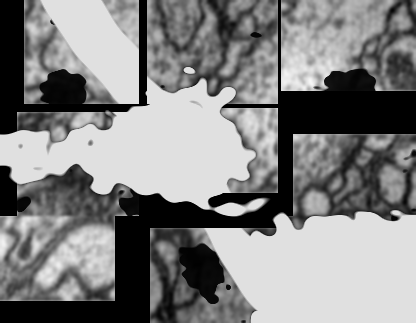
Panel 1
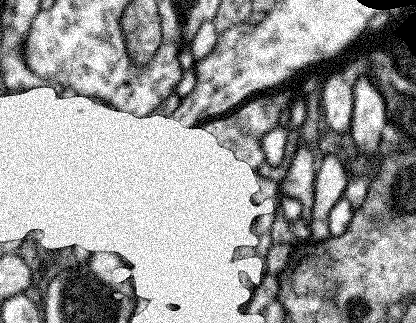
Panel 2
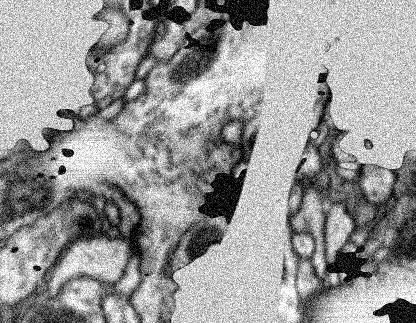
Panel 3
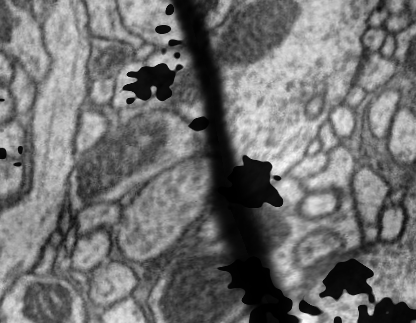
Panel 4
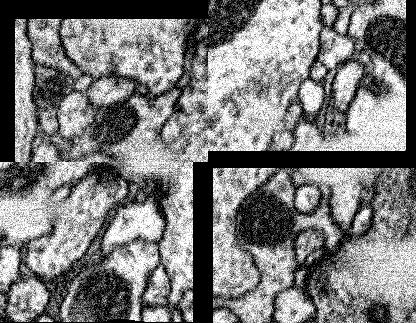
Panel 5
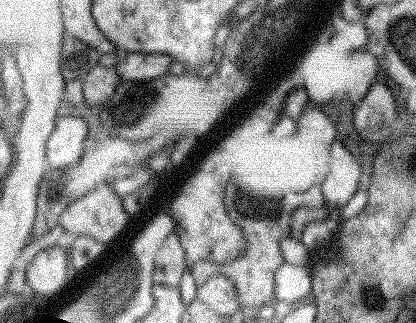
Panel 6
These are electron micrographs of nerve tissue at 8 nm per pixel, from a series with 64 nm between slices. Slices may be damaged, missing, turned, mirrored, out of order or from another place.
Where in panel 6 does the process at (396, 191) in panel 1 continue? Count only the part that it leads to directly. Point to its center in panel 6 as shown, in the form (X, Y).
(362, 68)

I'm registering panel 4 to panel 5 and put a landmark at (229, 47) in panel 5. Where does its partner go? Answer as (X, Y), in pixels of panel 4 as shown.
(262, 67)

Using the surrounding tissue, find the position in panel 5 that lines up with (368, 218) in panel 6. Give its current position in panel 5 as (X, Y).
(369, 237)

